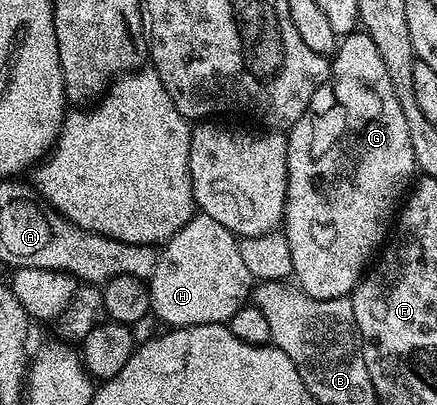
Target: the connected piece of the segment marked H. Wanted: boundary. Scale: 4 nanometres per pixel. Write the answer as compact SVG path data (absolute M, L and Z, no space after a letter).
M197 213L192 219L179 229L171 238L165 240L156 256L153 275L147 280L149 285L149 309L152 318L166 323L166 328L194 327L195 325L215 325L216 323L228 324L231 317L240 307L250 302L255 286L251 272L243 262L243 255L239 246L238 236L227 230L215 217Z

